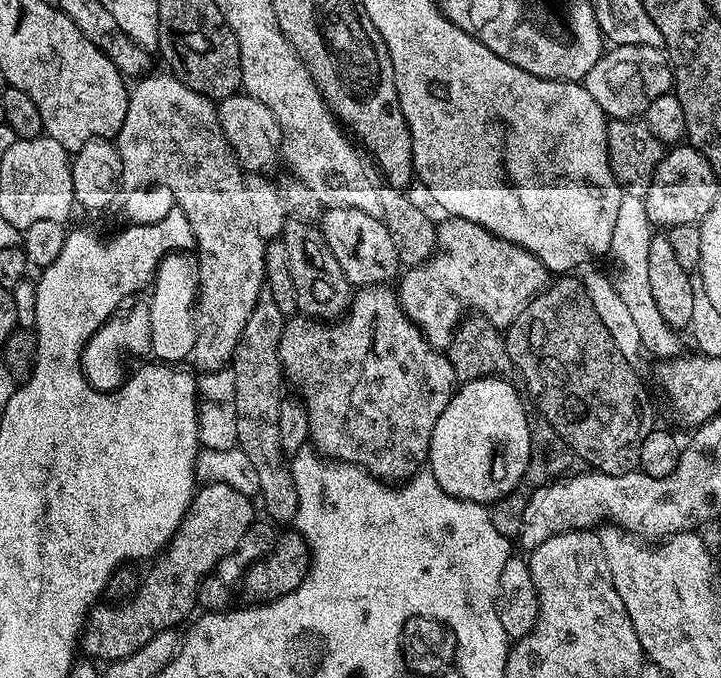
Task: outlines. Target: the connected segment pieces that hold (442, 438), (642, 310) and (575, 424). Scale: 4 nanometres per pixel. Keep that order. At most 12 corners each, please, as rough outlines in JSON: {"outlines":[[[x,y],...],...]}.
{"outlines":[[[463,381],[430,434],[427,471],[492,506],[530,462],[513,381]],[[624,193],[610,260],[641,342],[656,358],[681,355],[648,285],[650,225],[643,196]],[[575,275],[502,343],[589,469],[640,467],[652,400]]]}

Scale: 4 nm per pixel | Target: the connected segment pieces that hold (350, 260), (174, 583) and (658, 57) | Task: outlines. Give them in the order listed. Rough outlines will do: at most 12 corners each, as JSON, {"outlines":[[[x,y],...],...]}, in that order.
{"outlines":[[[332,206],[318,227],[349,284],[384,286],[402,265],[383,219]],[[205,483],[136,595],[93,607],[84,656],[124,660],[193,615],[200,581],[252,529]],[[609,47],[582,83],[613,120],[674,88],[664,48]]]}

